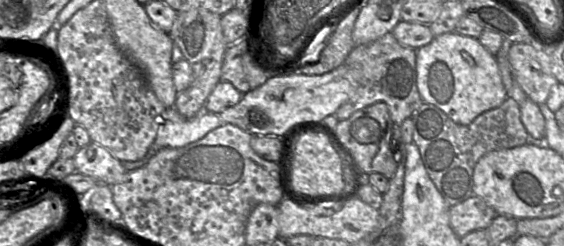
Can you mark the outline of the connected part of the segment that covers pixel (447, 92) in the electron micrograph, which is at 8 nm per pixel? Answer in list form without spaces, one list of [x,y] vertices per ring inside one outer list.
[[[455,32],[434,36],[429,44],[416,49],[416,80],[423,102],[435,105],[461,125],[469,125],[480,114],[499,107],[507,98],[496,57],[478,39]]]

